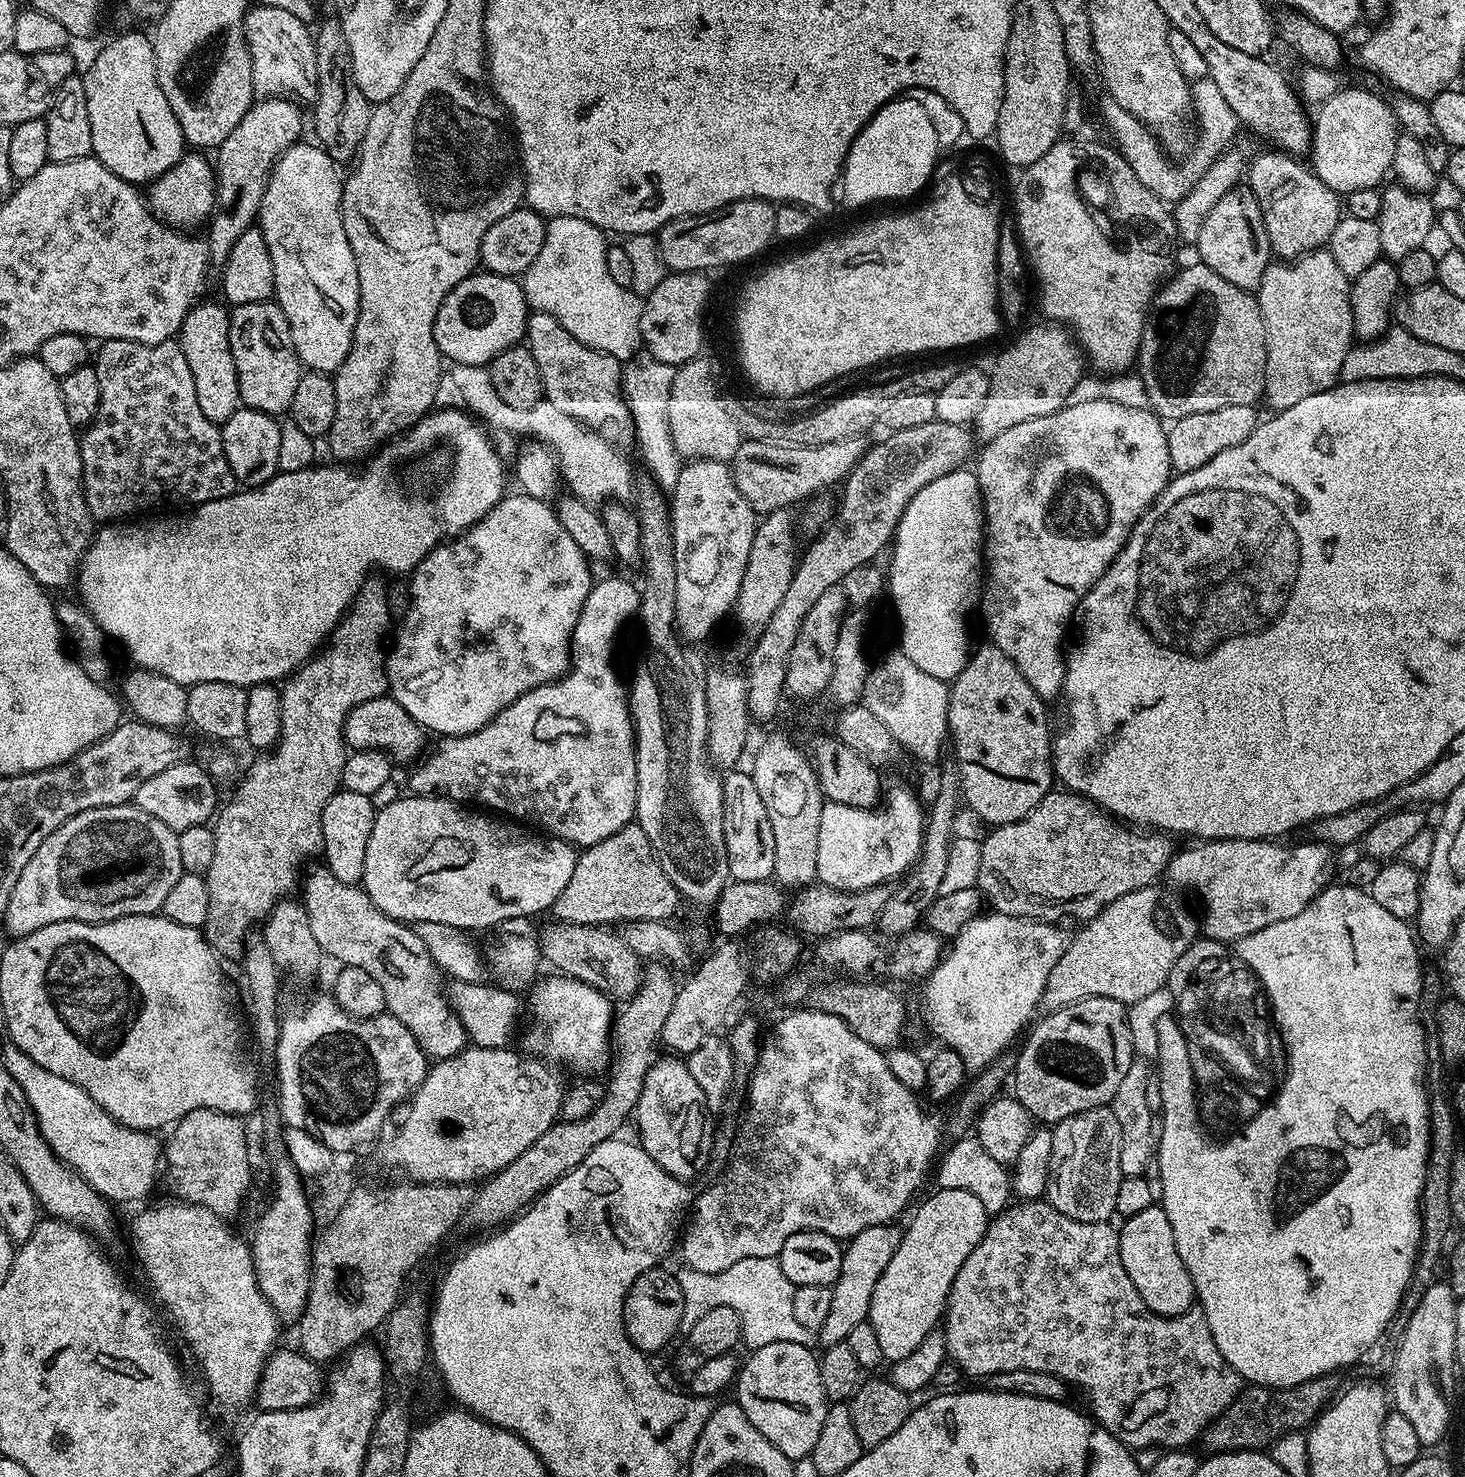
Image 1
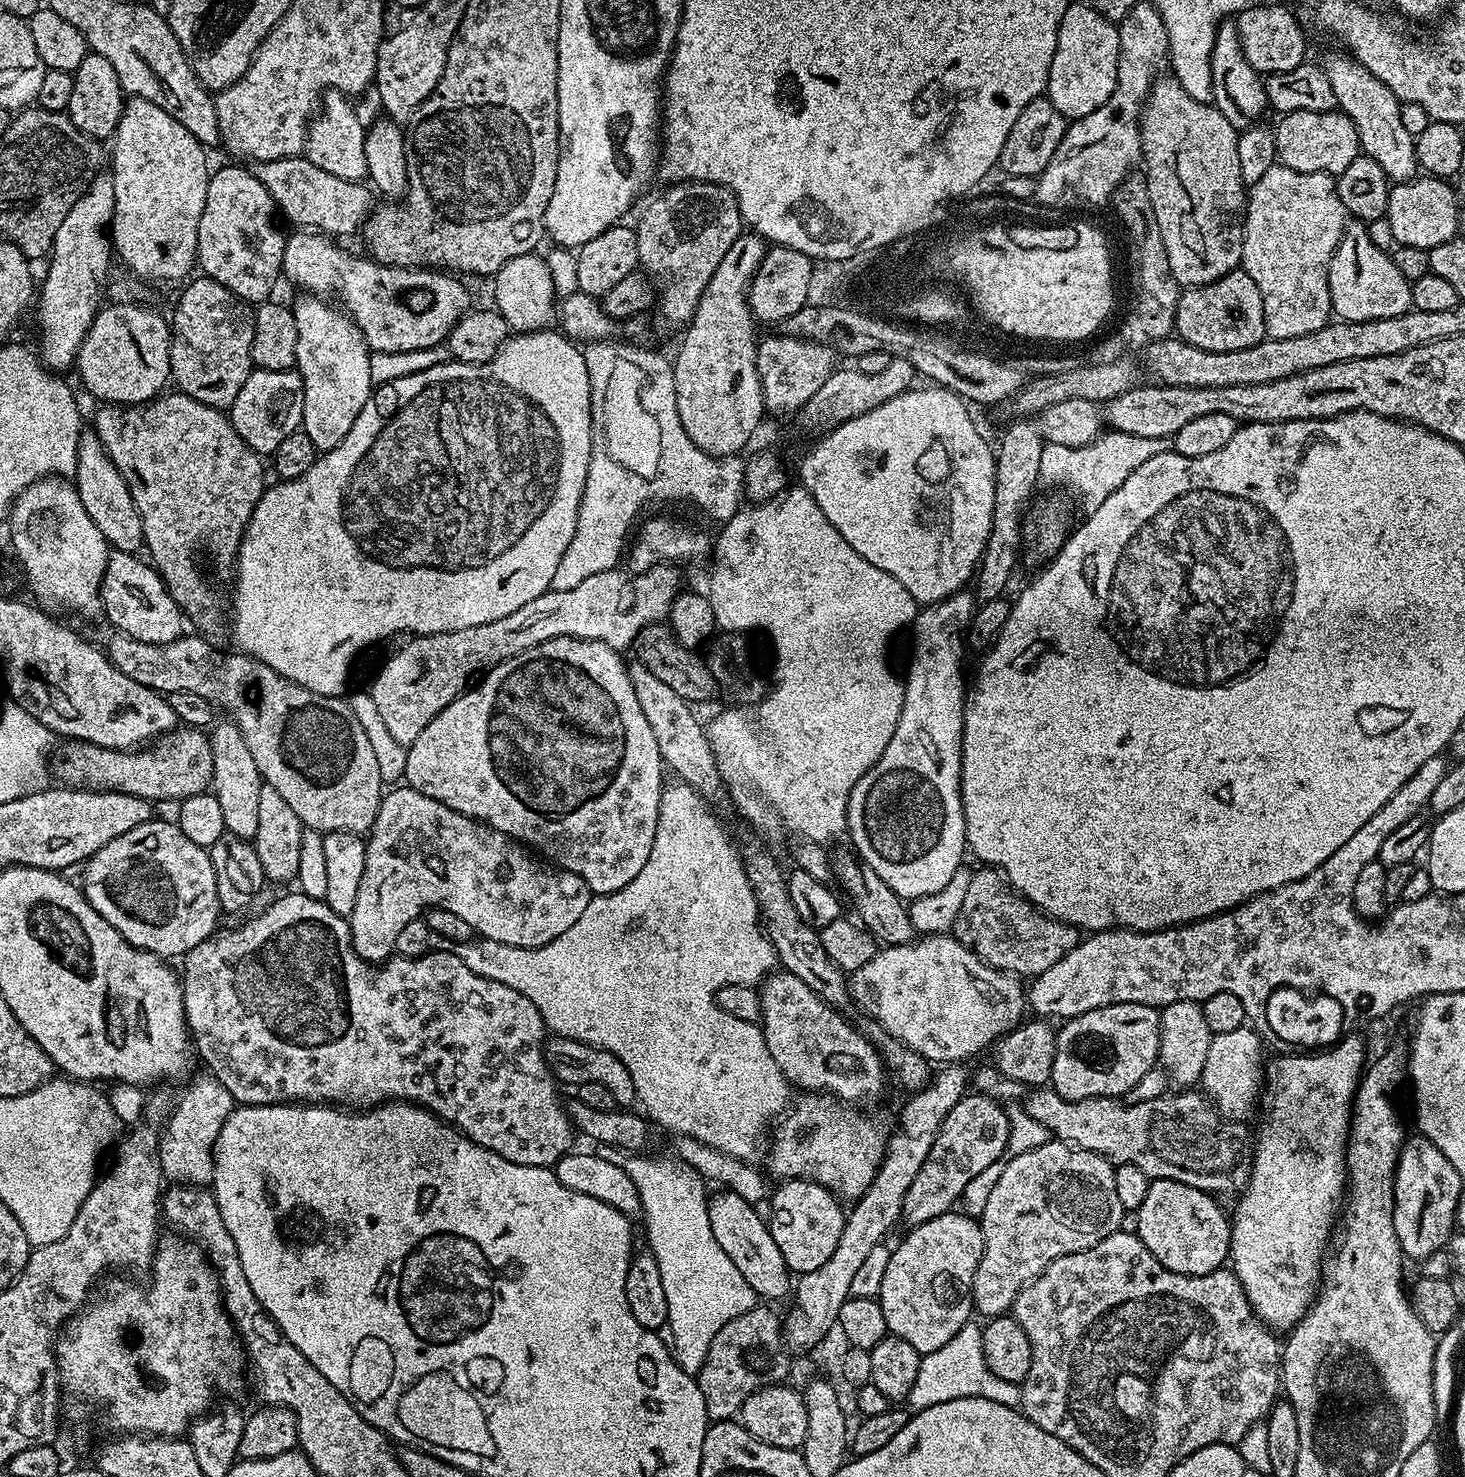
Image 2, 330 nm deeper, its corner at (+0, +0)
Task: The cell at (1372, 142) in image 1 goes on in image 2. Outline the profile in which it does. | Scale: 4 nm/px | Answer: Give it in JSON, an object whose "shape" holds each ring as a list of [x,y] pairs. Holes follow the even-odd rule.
{"shape":[[[1298,110],[1285,112],[1274,124],[1276,158],[1290,170],[1299,172],[1324,172],[1327,176],[1340,176],[1356,156],[1361,155],[1358,130],[1352,119],[1339,110],[1315,112]]]}

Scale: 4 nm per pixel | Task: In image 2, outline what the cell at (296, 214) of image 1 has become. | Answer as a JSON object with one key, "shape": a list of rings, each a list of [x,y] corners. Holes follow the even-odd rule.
{"shape":[[[311,294],[301,295],[301,300],[294,304],[292,313],[298,326],[298,354],[295,371],[304,379],[304,423],[302,430],[314,442],[317,453],[329,452],[350,434],[354,418],[366,406],[373,394],[374,383],[370,376],[370,349],[362,334],[352,323],[352,317],[339,307],[331,308],[327,299]]]}

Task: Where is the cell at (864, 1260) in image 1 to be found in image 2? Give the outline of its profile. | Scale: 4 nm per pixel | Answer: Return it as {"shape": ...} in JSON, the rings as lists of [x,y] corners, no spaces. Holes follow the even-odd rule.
{"shape":[[[965,1094],[960,1101],[946,1114],[938,1134],[934,1138],[934,1146],[930,1146],[930,1154],[926,1162],[922,1162],[922,1170],[918,1170],[918,1178],[910,1182],[910,1190],[906,1192],[904,1210],[902,1213],[903,1223],[915,1226],[926,1222],[930,1218],[938,1218],[943,1212],[949,1211],[959,1201],[960,1195],[966,1190],[970,1178],[978,1178],[982,1170],[991,1164],[1000,1164],[1008,1150],[1008,1135],[1010,1134],[1010,1116],[1005,1105],[998,1100],[992,1100],[989,1096],[979,1094]]]}

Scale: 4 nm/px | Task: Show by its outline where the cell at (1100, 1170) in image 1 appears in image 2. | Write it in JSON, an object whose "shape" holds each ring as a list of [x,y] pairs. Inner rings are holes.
{"shape":[[[1049,1138],[1042,1146],[1038,1146],[1038,1150],[1026,1150],[1026,1154],[1018,1154],[1011,1157],[1000,1170],[998,1182],[994,1182],[994,1190],[990,1190],[990,1199],[986,1201],[986,1210],[982,1210],[980,1215],[980,1229],[982,1230],[982,1238],[984,1239],[984,1249],[982,1250],[982,1262],[978,1262],[978,1270],[974,1274],[974,1286],[972,1287],[972,1303],[975,1311],[984,1315],[984,1318],[994,1316],[1003,1316],[1011,1309],[1012,1304],[1016,1300],[1016,1295],[1022,1291],[1026,1285],[1031,1284],[1034,1278],[1038,1278],[1042,1274],[1042,1270],[1046,1270],[1046,1266],[1050,1266],[1050,1262],[1054,1262],[1058,1258],[1062,1258],[1066,1254],[1074,1254],[1082,1250],[1090,1250],[1090,1246],[1094,1246],[1098,1242],[1102,1242],[1102,1238],[1106,1238],[1110,1234],[1121,1231],[1120,1224],[1126,1219],[1126,1213],[1122,1202],[1118,1202],[1118,1194],[1114,1187],[1114,1164],[1113,1161],[1107,1160],[1105,1156],[1099,1156],[1093,1152],[1087,1152],[1081,1148],[1073,1148],[1070,1144],[1064,1144],[1055,1138]]]}

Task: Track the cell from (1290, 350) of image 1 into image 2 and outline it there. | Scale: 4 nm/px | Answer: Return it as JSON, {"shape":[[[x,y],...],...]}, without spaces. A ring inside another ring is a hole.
{"shape":[[[1276,163],[1266,170],[1256,184],[1251,185],[1246,196],[1246,211],[1244,214],[1244,241],[1242,242],[1242,270],[1254,278],[1254,286],[1258,286],[1258,294],[1262,294],[1262,310],[1264,311],[1264,330],[1271,338],[1298,338],[1298,334],[1310,334],[1314,330],[1322,330],[1333,319],[1332,299],[1330,298],[1330,282],[1328,281],[1328,263],[1332,261],[1334,250],[1344,233],[1346,213],[1342,206],[1342,198],[1338,198],[1336,177],[1327,176],[1324,172],[1299,172],[1290,170],[1285,164]]]}

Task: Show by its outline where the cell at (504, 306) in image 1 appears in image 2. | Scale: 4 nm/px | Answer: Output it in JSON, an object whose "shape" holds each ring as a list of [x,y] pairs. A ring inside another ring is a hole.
{"shape":[[[296,230],[284,242],[285,281],[304,288],[305,293],[321,298],[331,297],[331,292],[340,292],[339,303],[343,311],[352,317],[352,323],[362,334],[372,352],[416,351],[423,348],[443,345],[450,330],[469,311],[468,292],[463,279],[440,270],[421,270],[419,268],[394,268],[391,264],[379,264],[367,255],[351,256],[344,248],[339,248],[335,239],[315,230]]]}

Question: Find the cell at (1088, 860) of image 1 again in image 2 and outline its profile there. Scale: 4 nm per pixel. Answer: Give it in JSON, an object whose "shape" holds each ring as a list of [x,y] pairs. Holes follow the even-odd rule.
{"shape":[[[984,866],[979,870],[981,872],[976,870],[971,873],[966,898],[958,911],[954,935],[992,968],[1020,978],[1035,978],[1050,970],[1058,958],[1074,950],[1074,946],[1080,943],[1081,933],[1072,925],[1045,916],[1015,891],[1000,888],[1002,876],[997,869]]]}

